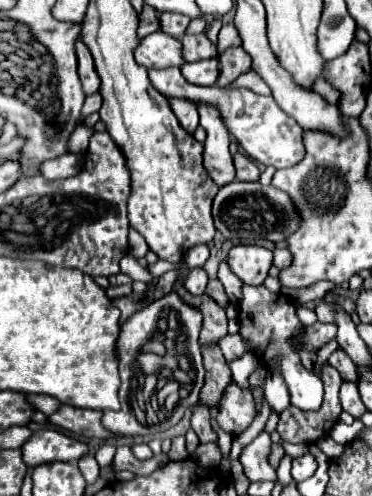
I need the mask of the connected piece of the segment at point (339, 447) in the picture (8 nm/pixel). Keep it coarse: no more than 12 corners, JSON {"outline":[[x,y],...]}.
{"outline":[[323,438],[315,442],[319,450],[329,456],[341,456],[343,444],[333,438]]}

